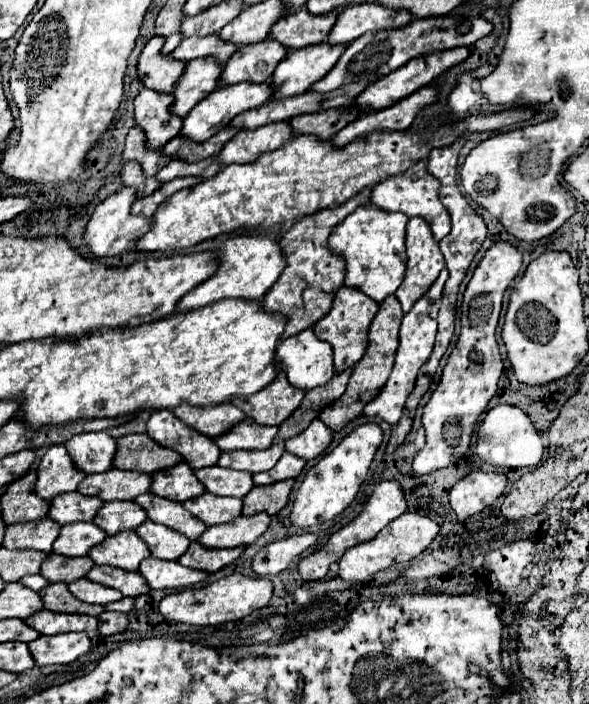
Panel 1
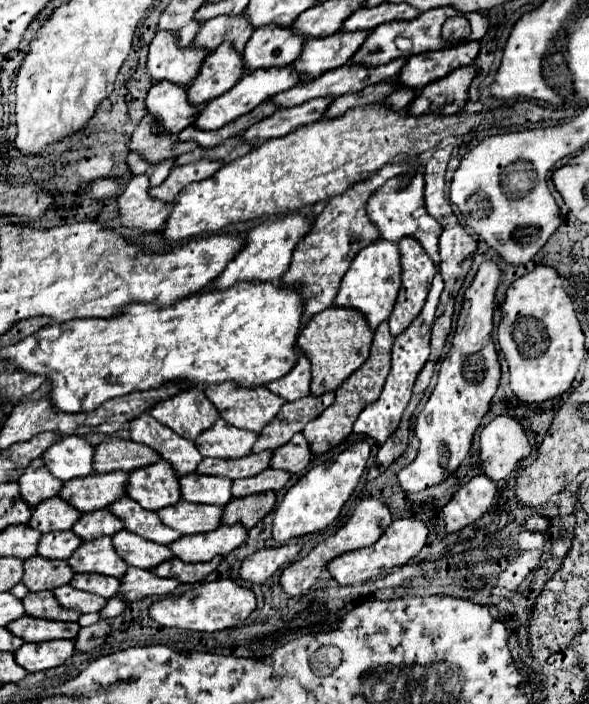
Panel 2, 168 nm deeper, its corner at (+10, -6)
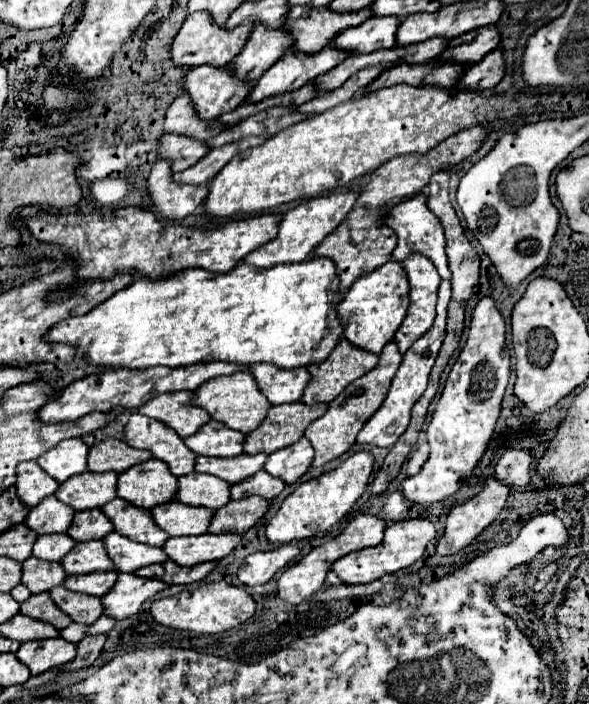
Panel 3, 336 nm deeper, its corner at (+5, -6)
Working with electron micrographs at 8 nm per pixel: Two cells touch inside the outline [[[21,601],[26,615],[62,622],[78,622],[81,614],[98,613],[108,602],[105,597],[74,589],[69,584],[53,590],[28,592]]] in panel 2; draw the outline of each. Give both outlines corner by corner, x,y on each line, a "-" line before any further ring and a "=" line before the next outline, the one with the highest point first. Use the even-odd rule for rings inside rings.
69,584
53,589
53,592
61,607
66,607
68,610
76,610
81,614
98,613
104,609
108,602
105,597
74,589
=
53,590
28,592
21,600
25,614
39,619
49,619
62,622
78,622
81,613
61,607
54,596

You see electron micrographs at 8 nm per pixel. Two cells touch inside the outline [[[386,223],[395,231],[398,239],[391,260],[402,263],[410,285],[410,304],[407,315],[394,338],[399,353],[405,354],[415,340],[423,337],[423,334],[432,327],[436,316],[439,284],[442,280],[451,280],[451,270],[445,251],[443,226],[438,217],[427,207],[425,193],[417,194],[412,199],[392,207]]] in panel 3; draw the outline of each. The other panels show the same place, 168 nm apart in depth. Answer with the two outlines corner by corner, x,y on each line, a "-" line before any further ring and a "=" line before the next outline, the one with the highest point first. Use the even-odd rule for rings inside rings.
425,193
417,194
412,199
392,207
387,216
386,223
390,229
395,231
398,239
396,247
392,252
392,261
402,263
405,262
408,255
420,253
420,255
424,255
427,259
431,260
441,280
451,280
451,270
448,266
448,257
445,251
446,241
443,226
441,226
438,217
427,207
=
420,253
408,255
405,262
402,262
402,267
405,274
407,274
410,285
410,304
407,315
397,330
394,340
397,348
399,348
399,353
405,354
407,349
415,343
415,340
423,337
423,334
427,333
429,328
432,327
436,316
438,288
439,284
442,283
442,280
437,269
433,266
433,263
431,263
431,260
427,259
424,255
420,255

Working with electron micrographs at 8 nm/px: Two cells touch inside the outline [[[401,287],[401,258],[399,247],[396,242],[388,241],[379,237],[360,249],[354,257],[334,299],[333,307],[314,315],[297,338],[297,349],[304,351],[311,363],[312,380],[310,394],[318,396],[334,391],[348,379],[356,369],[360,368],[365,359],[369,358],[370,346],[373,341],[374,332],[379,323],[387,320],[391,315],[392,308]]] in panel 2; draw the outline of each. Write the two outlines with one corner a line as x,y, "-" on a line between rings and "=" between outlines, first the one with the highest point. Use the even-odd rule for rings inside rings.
379,237
360,249
354,257
334,299
333,306
350,308
362,312
370,329
375,330
379,323
387,320
401,287
401,258
396,242
=
330,307
314,315
297,338
297,349
304,351
311,363
310,394
318,396
334,391
369,358
374,332
362,312
350,308

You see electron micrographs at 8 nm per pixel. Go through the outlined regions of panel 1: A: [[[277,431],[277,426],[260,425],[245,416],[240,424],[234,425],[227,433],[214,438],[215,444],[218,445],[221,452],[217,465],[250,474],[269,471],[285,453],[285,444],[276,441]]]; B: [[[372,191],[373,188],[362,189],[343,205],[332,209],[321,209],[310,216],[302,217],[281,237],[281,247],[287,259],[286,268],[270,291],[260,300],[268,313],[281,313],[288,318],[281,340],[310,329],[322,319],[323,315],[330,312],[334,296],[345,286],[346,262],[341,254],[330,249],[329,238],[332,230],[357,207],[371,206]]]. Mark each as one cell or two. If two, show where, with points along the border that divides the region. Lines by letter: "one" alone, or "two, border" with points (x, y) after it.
A: two, border (275, 441), (263, 449), (239, 449), (221, 452)
B: one

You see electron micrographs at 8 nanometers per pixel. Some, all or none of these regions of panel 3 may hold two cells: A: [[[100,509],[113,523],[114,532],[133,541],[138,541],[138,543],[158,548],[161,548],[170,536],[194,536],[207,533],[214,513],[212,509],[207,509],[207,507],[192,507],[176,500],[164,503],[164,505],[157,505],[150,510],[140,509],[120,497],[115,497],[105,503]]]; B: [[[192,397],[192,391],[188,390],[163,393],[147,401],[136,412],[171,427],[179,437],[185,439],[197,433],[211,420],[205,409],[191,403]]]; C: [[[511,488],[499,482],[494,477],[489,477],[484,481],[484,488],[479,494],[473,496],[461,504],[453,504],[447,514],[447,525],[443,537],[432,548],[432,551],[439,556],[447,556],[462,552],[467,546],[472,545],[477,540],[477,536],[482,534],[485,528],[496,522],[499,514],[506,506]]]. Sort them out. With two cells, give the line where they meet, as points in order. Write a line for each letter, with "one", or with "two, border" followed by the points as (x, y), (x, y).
A: two, border (150, 510), (152, 520), (170, 535)
B: one
C: one

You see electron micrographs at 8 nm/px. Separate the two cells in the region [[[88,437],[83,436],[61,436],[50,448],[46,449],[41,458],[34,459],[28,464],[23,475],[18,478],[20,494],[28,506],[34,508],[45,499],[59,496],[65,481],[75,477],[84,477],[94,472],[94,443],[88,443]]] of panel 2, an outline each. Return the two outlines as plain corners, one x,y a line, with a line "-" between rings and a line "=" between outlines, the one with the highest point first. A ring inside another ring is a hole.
61,436
41,455
45,467
60,481
84,477
94,472
94,443
88,437
=
41,458
34,459
28,464
28,468
17,482
22,499
31,508
38,506
45,499
59,496
65,483
50,473

